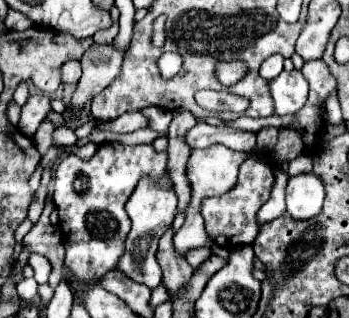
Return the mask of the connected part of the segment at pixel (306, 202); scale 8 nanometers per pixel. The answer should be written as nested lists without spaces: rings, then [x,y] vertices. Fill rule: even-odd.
[[[313,172],[293,176],[287,182],[287,212],[295,220],[311,220],[323,208],[325,190]]]

